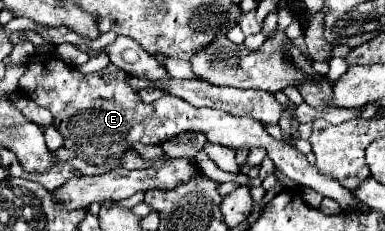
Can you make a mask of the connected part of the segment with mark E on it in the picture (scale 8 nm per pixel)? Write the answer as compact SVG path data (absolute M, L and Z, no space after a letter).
M35 54L31 56L25 74L19 80L21 92L31 98L37 106L47 108L53 114L53 126L63 136L63 148L83 154L85 160L93 160L97 156L113 156L121 154L131 144L141 142L147 146L161 144L179 136L181 132L201 132L207 136L209 142L217 142L231 150L241 148L265 148L267 156L275 162L277 170L291 178L295 184L309 186L323 196L329 196L341 204L343 210L355 212L369 212L365 204L353 198L353 194L343 188L335 178L319 174L315 166L311 166L303 154L299 154L291 142L277 142L265 132L265 126L259 120L251 120L247 116L231 116L227 112L211 110L211 108L197 108L179 100L177 96L163 96L151 104L143 102L137 88L129 86L129 76L115 64L109 64L105 70L97 74L83 74L77 68L67 66L63 60L55 58L53 54Z

